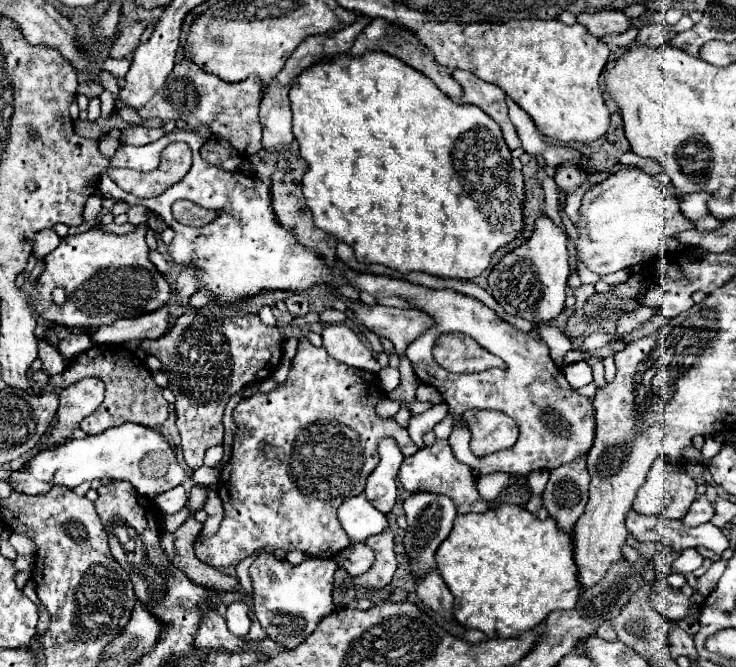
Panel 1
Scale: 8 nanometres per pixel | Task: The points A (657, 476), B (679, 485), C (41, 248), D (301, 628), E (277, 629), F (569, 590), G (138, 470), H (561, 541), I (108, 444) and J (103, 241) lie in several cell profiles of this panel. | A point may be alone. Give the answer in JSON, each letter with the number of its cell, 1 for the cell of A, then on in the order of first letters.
{"A":1,"B":1,"C":2,"D":3,"E":3,"F":4,"G":5,"H":4,"I":5,"J":6}

